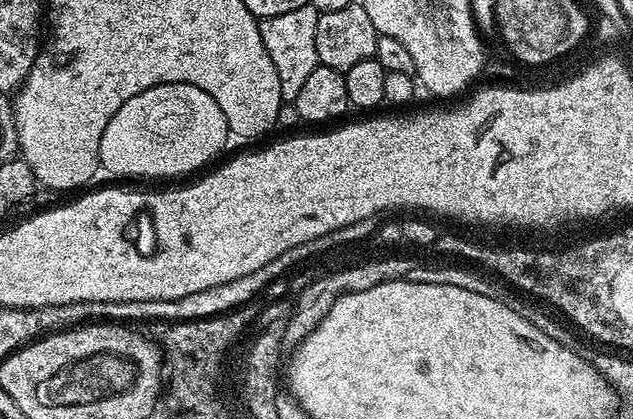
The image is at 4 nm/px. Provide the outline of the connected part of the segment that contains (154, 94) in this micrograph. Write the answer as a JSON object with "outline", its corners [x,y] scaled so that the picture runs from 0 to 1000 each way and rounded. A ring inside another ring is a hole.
{"outline":[[[250,200],[202,236],[164,308],[155,353],[160,406],[183,422],[281,422],[335,382],[363,334],[359,284],[325,217],[302,200]]]}

